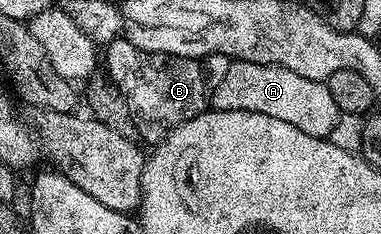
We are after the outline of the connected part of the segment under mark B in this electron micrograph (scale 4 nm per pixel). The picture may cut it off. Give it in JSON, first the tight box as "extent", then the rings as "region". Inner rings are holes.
{"extent":[103,35,231,143],"region":[[[122,35],[104,46],[103,69],[104,72],[117,84],[123,99],[127,99],[127,107],[131,111],[134,130],[142,133],[152,143],[160,142],[169,130],[181,125],[187,119],[198,117],[210,108],[213,92],[223,83],[223,75],[227,75],[231,61],[222,53],[213,53],[204,59],[200,57],[176,57],[170,53],[148,53],[135,47],[129,38]]]}

